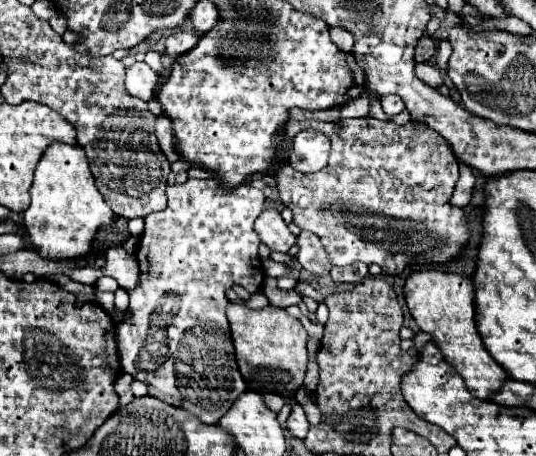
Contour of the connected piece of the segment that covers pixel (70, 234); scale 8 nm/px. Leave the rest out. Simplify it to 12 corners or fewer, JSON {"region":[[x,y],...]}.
{"region":[[53,143],[23,213],[43,259],[85,259],[113,213],[85,151]]}

